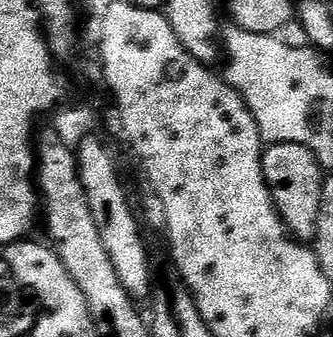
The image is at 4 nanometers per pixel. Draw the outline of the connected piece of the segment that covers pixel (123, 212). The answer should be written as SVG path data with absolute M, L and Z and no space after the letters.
M96 136L88 137L78 147L80 179L86 188L86 200L90 200L90 213L94 215L94 224L102 235L102 244L110 252L110 264L122 280L122 288L131 294L133 299L141 300L152 290L152 262L148 259L148 246L144 243L144 234L140 231L140 222L128 203L128 194L124 191L124 182L116 171L116 162L112 154L99 142Z

